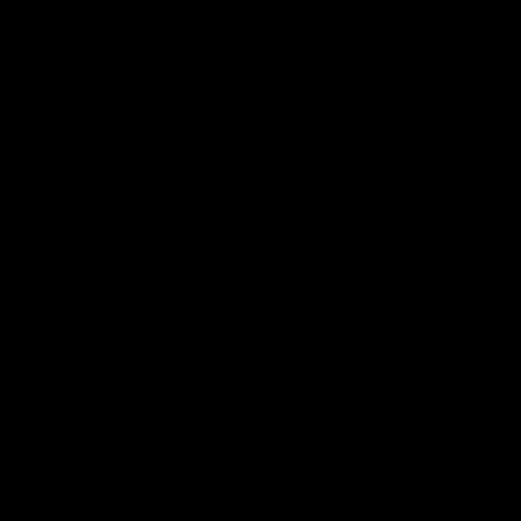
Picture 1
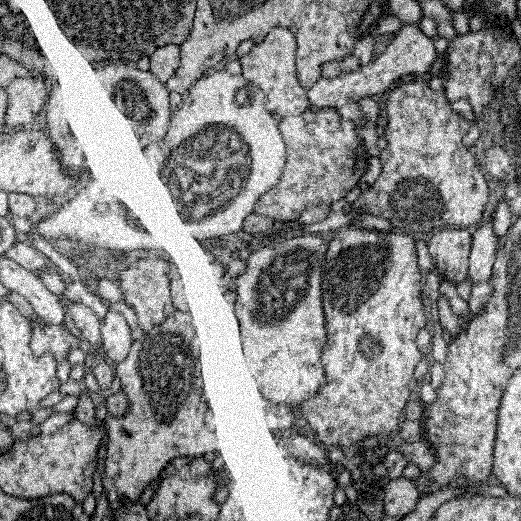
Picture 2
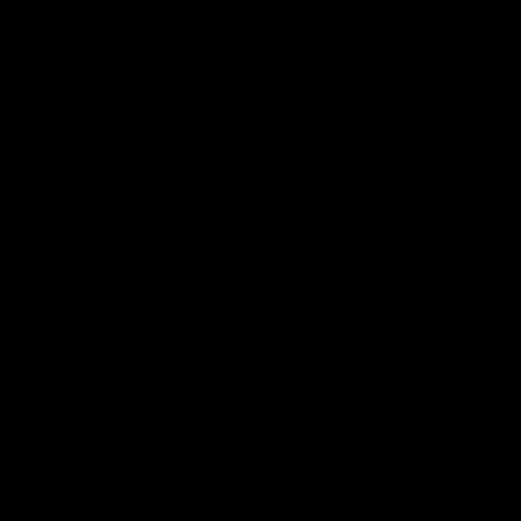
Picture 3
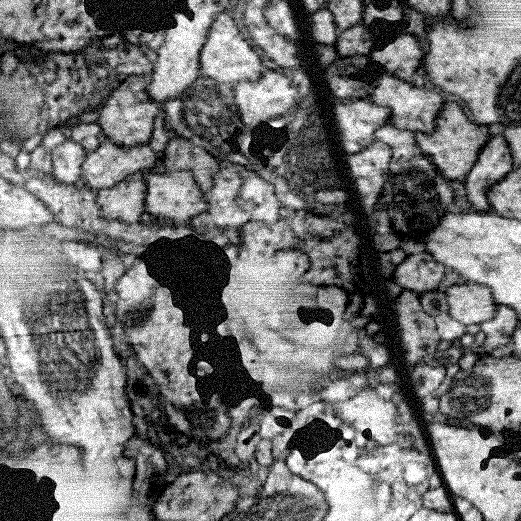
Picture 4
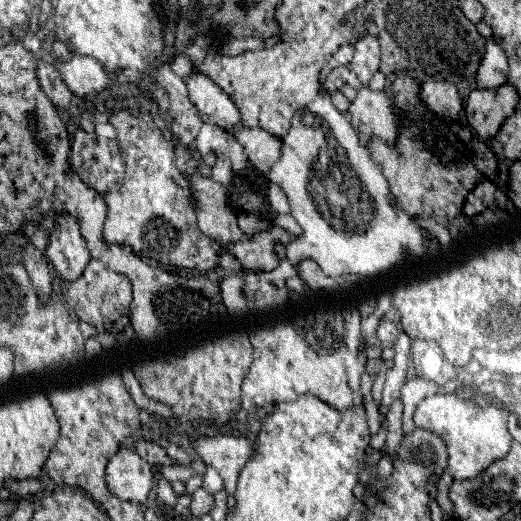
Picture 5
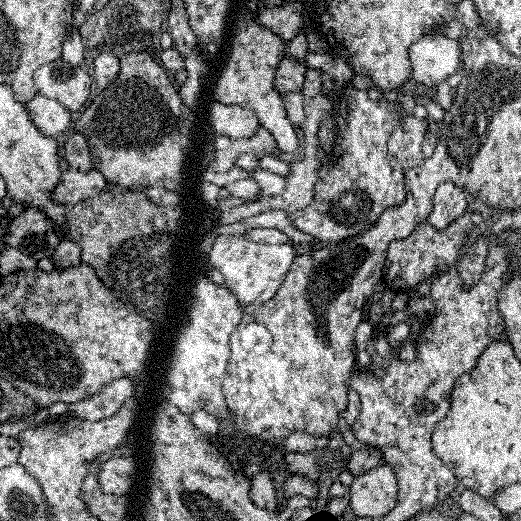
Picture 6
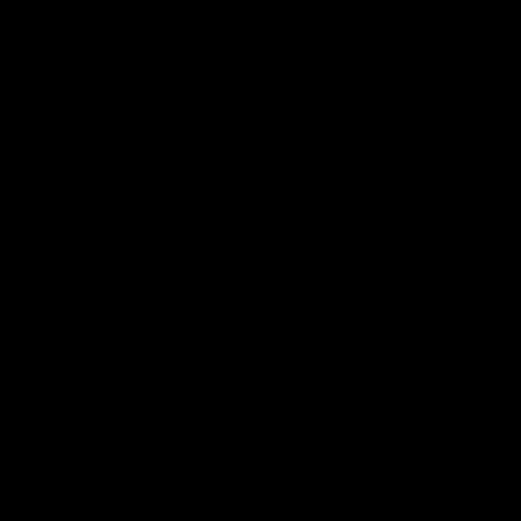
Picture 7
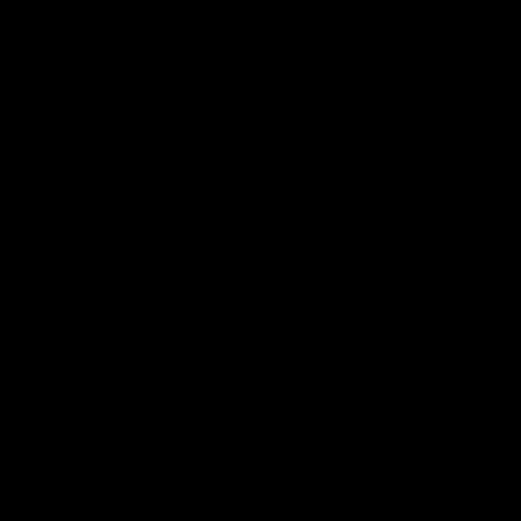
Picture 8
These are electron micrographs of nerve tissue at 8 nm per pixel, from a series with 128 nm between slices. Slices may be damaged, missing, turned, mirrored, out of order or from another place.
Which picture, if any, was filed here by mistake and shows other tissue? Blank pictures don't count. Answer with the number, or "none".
4

